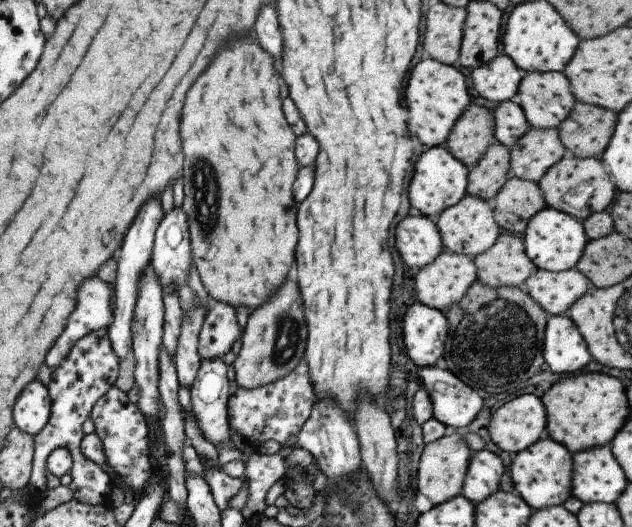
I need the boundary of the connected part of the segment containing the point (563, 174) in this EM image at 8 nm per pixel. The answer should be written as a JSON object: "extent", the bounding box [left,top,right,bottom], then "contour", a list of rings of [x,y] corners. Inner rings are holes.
{"extent":[537,155,616,222],"contour":[[[564,155],[545,171],[537,183],[545,205],[569,214],[580,222],[592,213],[607,209],[615,197],[616,189],[604,168],[601,159]]]}

